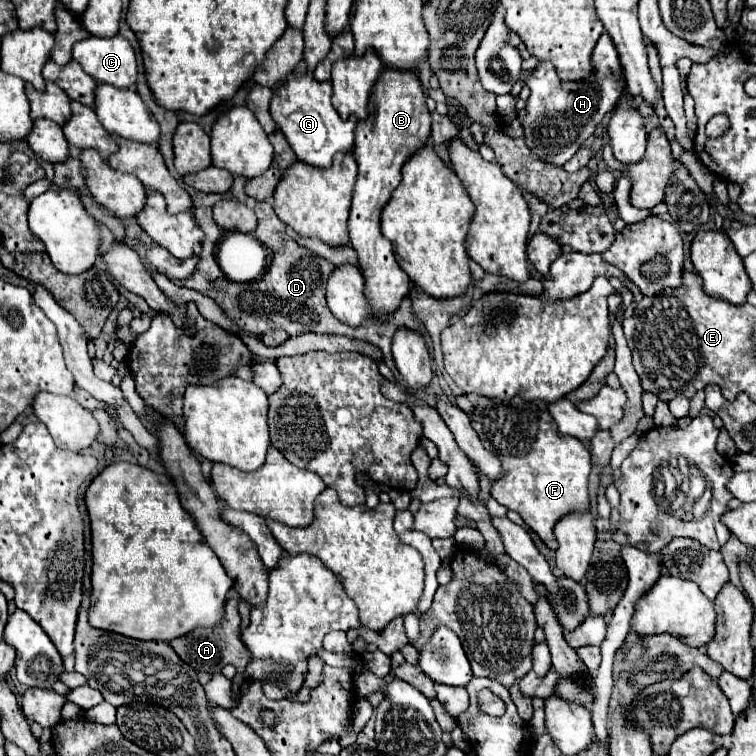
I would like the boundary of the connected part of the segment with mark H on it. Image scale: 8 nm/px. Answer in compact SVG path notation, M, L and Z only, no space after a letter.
M604 32L592 52L594 76L586 82L558 82L556 68L552 62L540 62L526 86L530 88L530 98L526 104L526 120L524 120L524 138L532 148L532 154L550 164L562 166L568 162L580 144L594 134L594 128L602 122L604 114L610 112L620 96L624 94L624 70L620 64L620 56L616 54L616 46L608 32Z

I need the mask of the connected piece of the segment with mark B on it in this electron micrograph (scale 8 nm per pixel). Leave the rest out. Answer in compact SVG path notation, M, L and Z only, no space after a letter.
M384 68L372 90L368 104L370 116L356 126L354 160L358 164L358 180L354 186L352 208L350 208L350 244L358 254L362 276L366 282L366 298L372 312L378 316L390 316L408 294L410 278L402 272L394 258L392 244L380 230L382 208L388 204L392 192L400 184L400 170L404 162L416 154L430 136L430 112L424 102L424 90L414 72L400 72Z

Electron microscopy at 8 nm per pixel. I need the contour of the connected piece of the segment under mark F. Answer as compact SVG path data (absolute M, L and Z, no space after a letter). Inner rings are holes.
M480 398L472 424L484 448L496 448L502 462L504 476L492 484L492 498L518 512L550 550L557 550L558 542L552 534L556 522L570 512L586 512L590 508L588 448L574 436L560 434L552 416L538 404L520 398L506 402Z

